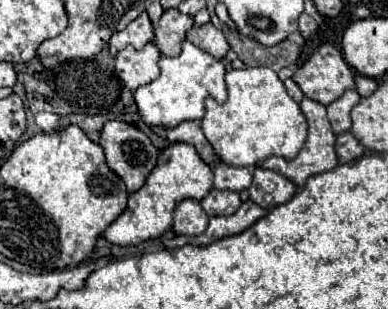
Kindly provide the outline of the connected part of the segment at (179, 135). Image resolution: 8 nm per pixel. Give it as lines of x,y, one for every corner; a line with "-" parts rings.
185,121
185,123
179,123
177,127
173,129
165,129
165,137
175,143
175,141
183,141
183,143
191,143
199,157
207,163
207,165
215,165
219,163
219,157
215,155
213,147
209,145
209,141
205,139
203,131
201,131
201,125
197,121

